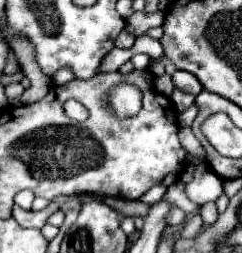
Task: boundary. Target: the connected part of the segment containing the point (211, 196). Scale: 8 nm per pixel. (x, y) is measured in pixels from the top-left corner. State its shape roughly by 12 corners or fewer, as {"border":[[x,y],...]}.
{"border":[[206,163],[196,167],[186,185],[198,205],[224,193],[222,179]]}

